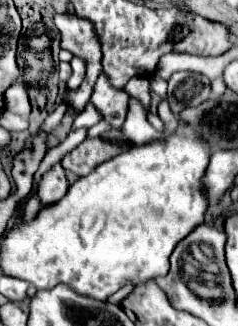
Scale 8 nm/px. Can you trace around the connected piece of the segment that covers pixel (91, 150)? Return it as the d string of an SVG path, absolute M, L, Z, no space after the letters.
M99 137L97 139L85 139L79 147L75 147L71 153L65 155L61 165L67 171L73 171L77 175L89 175L91 169L95 169L103 161L119 155L123 149L127 149L127 147L117 147L117 145L105 143Z

